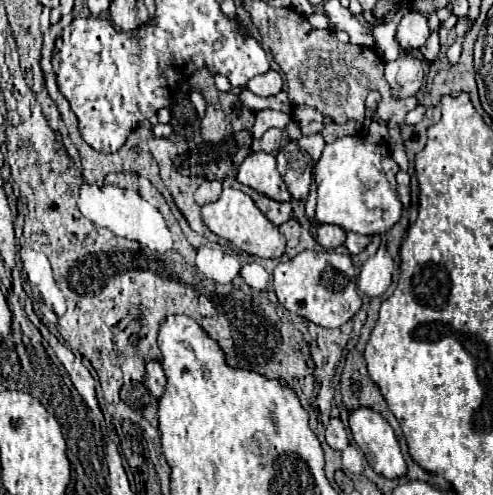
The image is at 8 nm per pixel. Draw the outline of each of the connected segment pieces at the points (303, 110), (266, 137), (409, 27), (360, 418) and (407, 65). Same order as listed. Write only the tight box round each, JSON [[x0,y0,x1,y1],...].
[[293,106,323,136],[259,128,283,152],[397,12,431,48],[349,408,407,478],[385,54,423,98]]

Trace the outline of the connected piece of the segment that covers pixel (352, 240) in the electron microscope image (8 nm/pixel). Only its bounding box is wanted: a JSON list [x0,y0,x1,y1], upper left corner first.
[345,232,371,254]

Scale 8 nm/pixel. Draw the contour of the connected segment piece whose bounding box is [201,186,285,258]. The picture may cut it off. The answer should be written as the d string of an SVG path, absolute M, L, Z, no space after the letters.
M225 186L219 200L205 204L201 208L201 214L203 214L203 222L207 224L207 228L211 232L229 240L231 244L235 244L237 248L241 248L247 254L253 254L259 258L279 258L285 252L285 238L279 232L279 228L265 218L265 214L255 206L251 196L247 196L245 192L241 192L237 188Z

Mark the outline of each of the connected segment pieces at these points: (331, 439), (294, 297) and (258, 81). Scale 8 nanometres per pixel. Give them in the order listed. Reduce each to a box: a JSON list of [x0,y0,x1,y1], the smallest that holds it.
[[325,418,349,450],[273,250,361,328],[247,70,283,98]]

